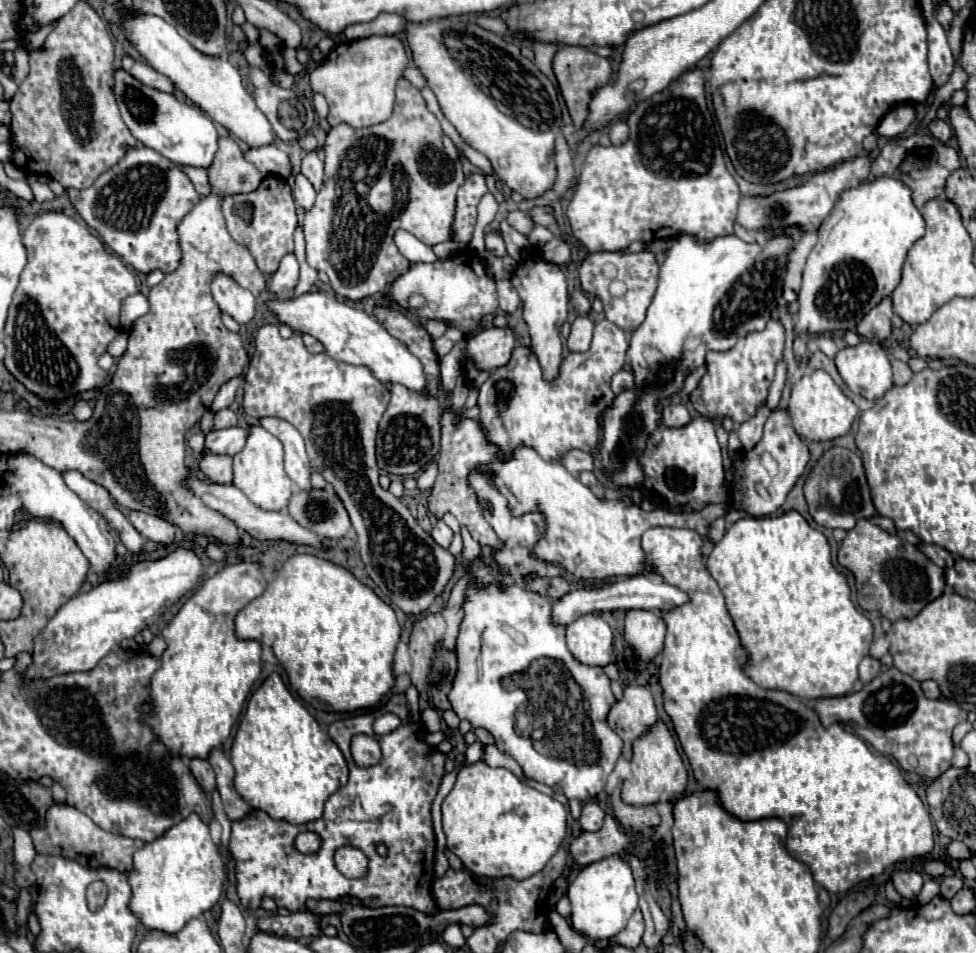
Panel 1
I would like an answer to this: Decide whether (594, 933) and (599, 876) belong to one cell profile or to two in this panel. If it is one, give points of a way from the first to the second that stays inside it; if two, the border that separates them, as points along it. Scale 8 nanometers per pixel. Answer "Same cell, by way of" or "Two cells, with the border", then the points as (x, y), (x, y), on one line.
Same cell, by way of (593, 926)

